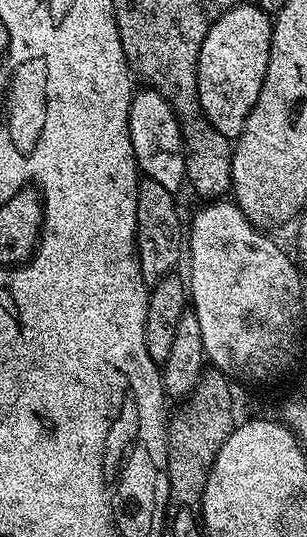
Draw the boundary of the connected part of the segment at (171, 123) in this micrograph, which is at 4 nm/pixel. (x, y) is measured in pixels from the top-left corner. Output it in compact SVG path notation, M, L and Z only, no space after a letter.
M150 86L137 91L132 98L130 114L128 115L130 142L134 146L137 169L147 179L166 186L173 194L179 193L186 184L186 162L184 161L184 139L180 133L180 123L169 106L168 100L162 98Z

